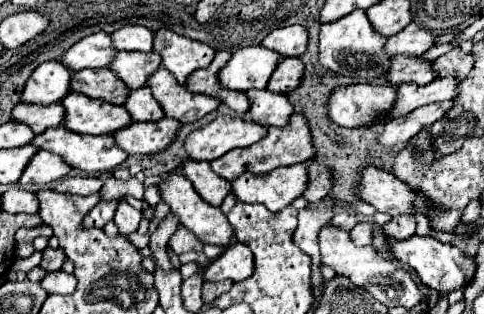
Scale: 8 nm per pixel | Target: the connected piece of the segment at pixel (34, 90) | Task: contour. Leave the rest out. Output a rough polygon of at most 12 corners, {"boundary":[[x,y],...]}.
{"boundary":[[61,61],[41,63],[29,77],[21,101],[63,101],[73,71]]}

